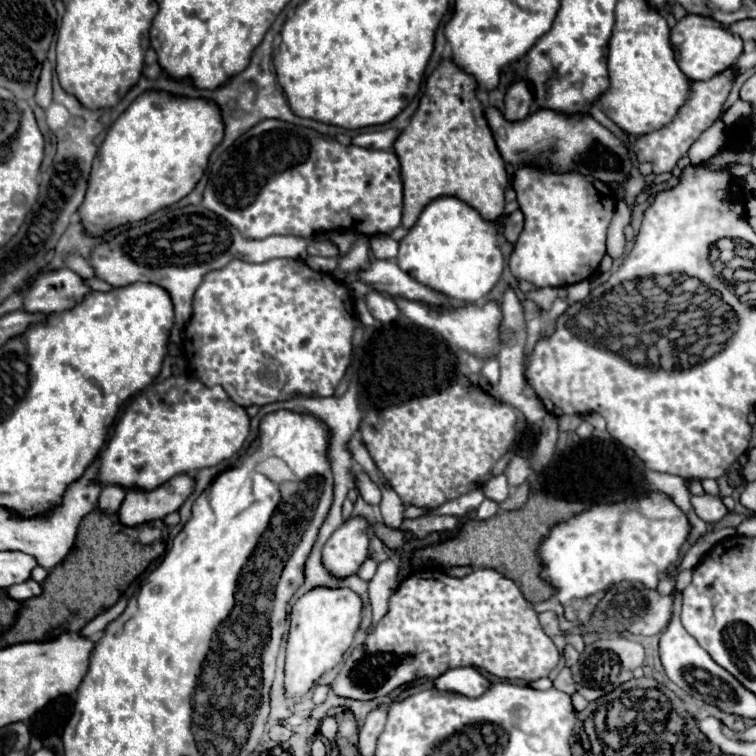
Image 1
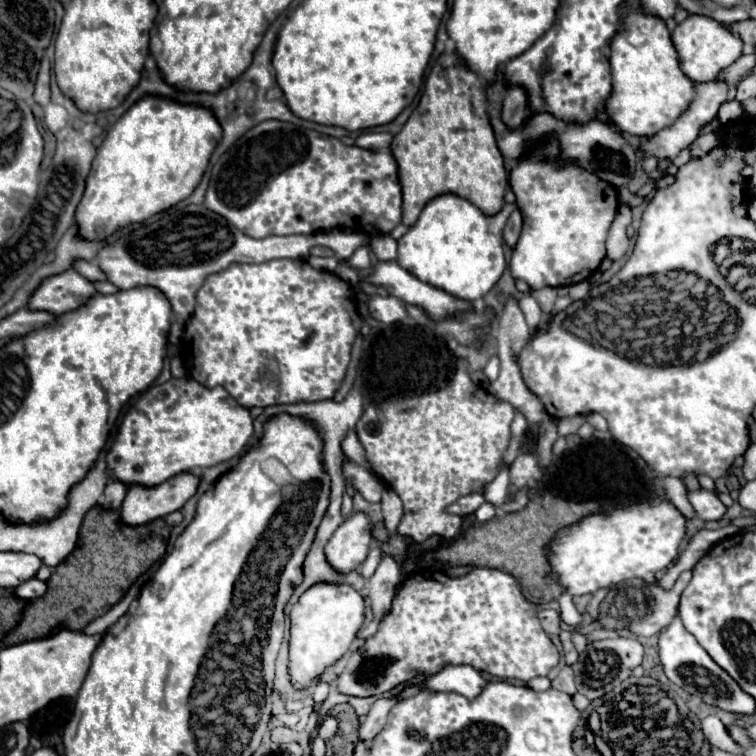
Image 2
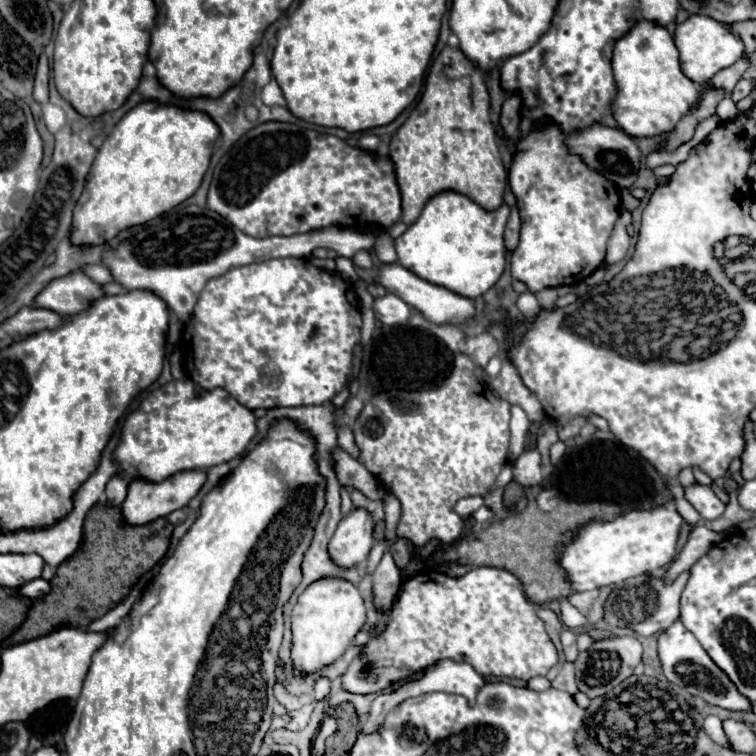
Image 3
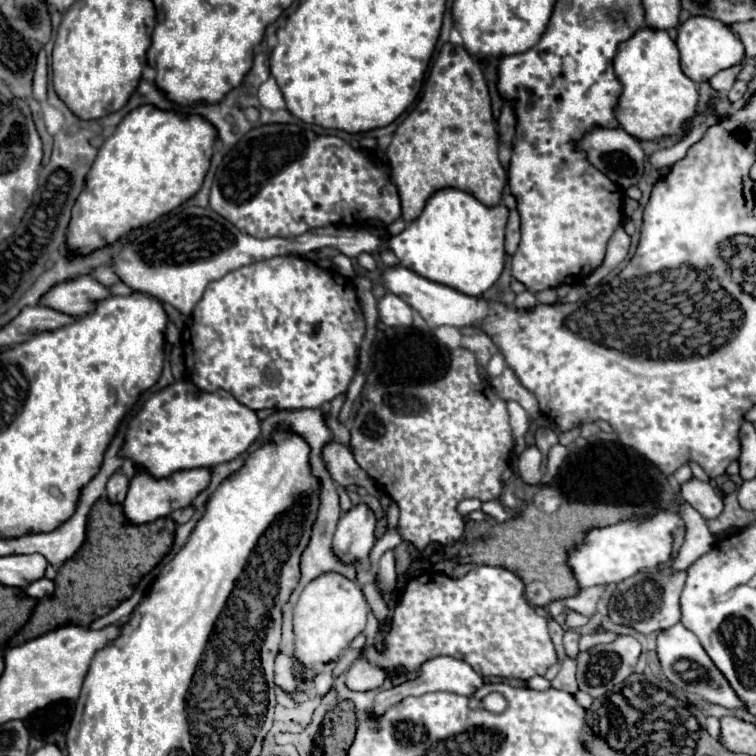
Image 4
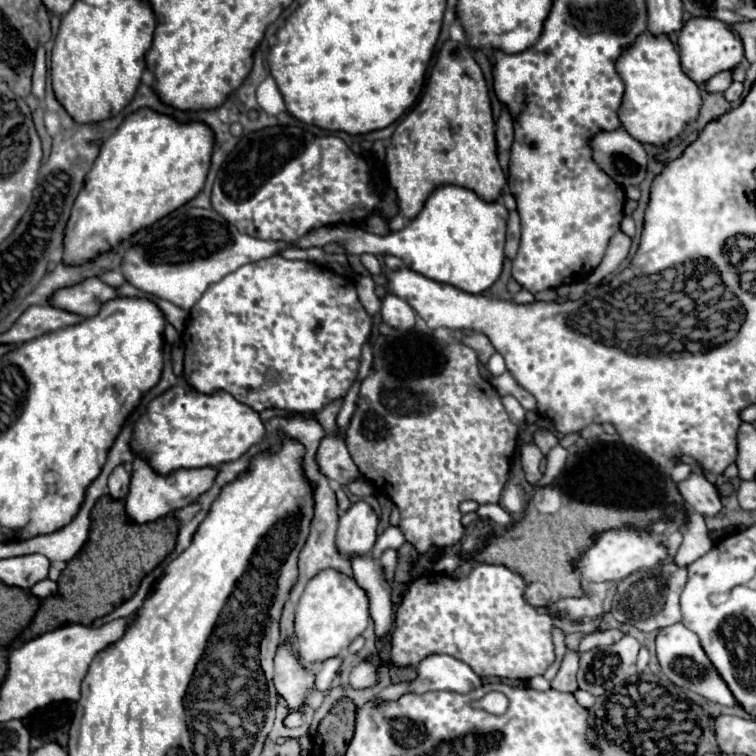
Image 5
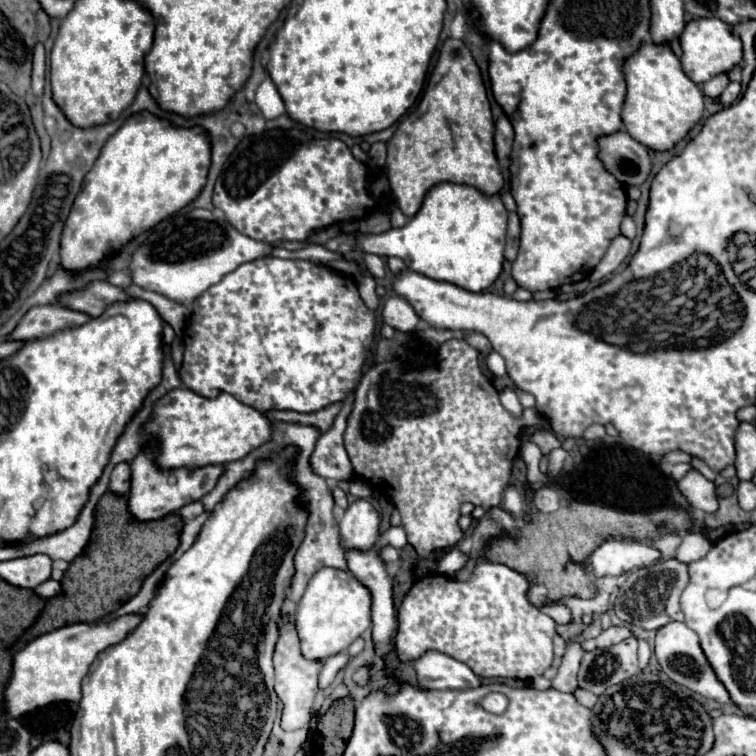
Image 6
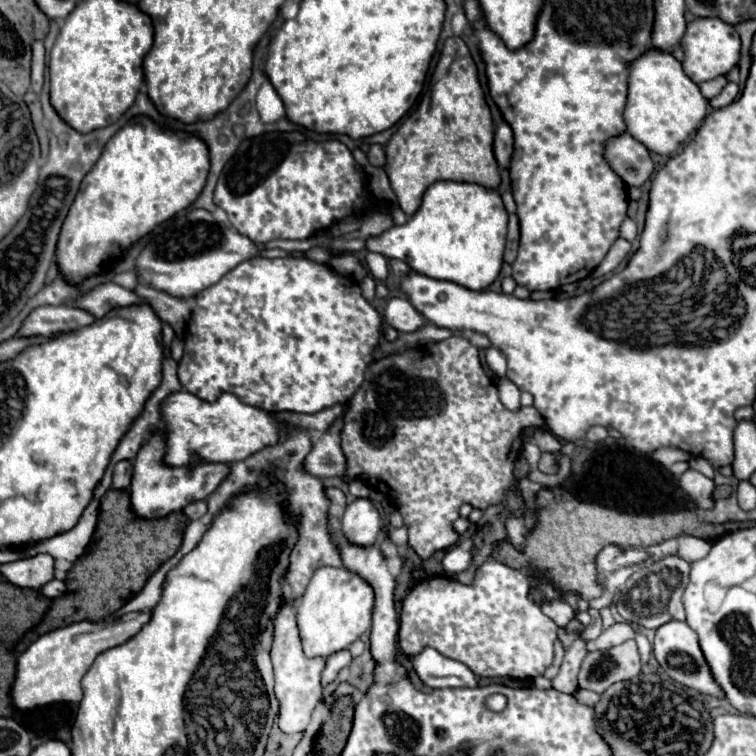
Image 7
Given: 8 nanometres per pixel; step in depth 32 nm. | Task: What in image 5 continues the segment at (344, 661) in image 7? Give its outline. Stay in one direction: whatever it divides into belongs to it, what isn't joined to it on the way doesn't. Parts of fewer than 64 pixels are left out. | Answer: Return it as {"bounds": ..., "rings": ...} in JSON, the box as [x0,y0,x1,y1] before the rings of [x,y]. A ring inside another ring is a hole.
{"bounds":[316,656,342,690],"rings":[[[340,656],[324,660],[322,666],[320,666],[320,670],[316,672],[316,690],[328,690],[340,666],[342,666],[342,658]]]}

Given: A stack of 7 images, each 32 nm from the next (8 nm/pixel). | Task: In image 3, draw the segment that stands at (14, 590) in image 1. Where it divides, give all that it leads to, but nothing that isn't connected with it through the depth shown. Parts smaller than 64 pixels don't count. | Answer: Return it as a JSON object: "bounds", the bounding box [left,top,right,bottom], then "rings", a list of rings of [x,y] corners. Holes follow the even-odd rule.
{"bounds":[20,578,52,600],"rings":[[[40,578],[40,580],[32,580],[32,582],[24,584],[24,588],[20,588],[20,594],[26,598],[32,598],[32,600],[38,600],[38,598],[44,598],[50,590],[52,590],[52,584],[48,580]]]}

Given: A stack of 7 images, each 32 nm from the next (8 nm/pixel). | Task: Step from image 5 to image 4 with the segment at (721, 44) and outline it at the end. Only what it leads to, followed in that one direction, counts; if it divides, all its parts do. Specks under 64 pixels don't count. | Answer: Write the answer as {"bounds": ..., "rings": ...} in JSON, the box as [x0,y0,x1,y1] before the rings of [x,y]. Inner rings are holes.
{"bounds":[676,16,744,84],"rings":[[[692,16],[678,28],[676,46],[680,50],[680,64],[682,72],[694,80],[696,84],[708,82],[716,72],[732,68],[744,60],[744,46],[740,44],[740,38],[720,20],[708,18],[708,16]]]}

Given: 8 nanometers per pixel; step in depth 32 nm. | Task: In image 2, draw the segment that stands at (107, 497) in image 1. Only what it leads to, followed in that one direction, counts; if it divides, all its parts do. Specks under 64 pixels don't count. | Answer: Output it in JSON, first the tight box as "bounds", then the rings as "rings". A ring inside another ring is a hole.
{"bounds":[104,480,126,510],"rings":[[[110,480],[108,484],[106,484],[106,490],[104,490],[104,508],[114,508],[114,510],[118,510],[120,506],[122,506],[122,502],[124,502],[124,496],[126,496],[126,484],[124,482],[120,482],[120,480]]]}

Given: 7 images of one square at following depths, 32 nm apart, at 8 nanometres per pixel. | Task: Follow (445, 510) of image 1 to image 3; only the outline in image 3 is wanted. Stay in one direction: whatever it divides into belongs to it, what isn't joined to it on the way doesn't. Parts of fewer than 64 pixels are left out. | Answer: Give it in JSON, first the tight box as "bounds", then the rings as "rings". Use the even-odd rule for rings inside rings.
{"bounds":[456,496,484,518],"rings":[[[470,496],[470,498],[462,498],[458,504],[456,504],[456,512],[462,516],[462,518],[468,518],[474,510],[478,510],[480,506],[484,504],[484,500],[480,496]]]}

